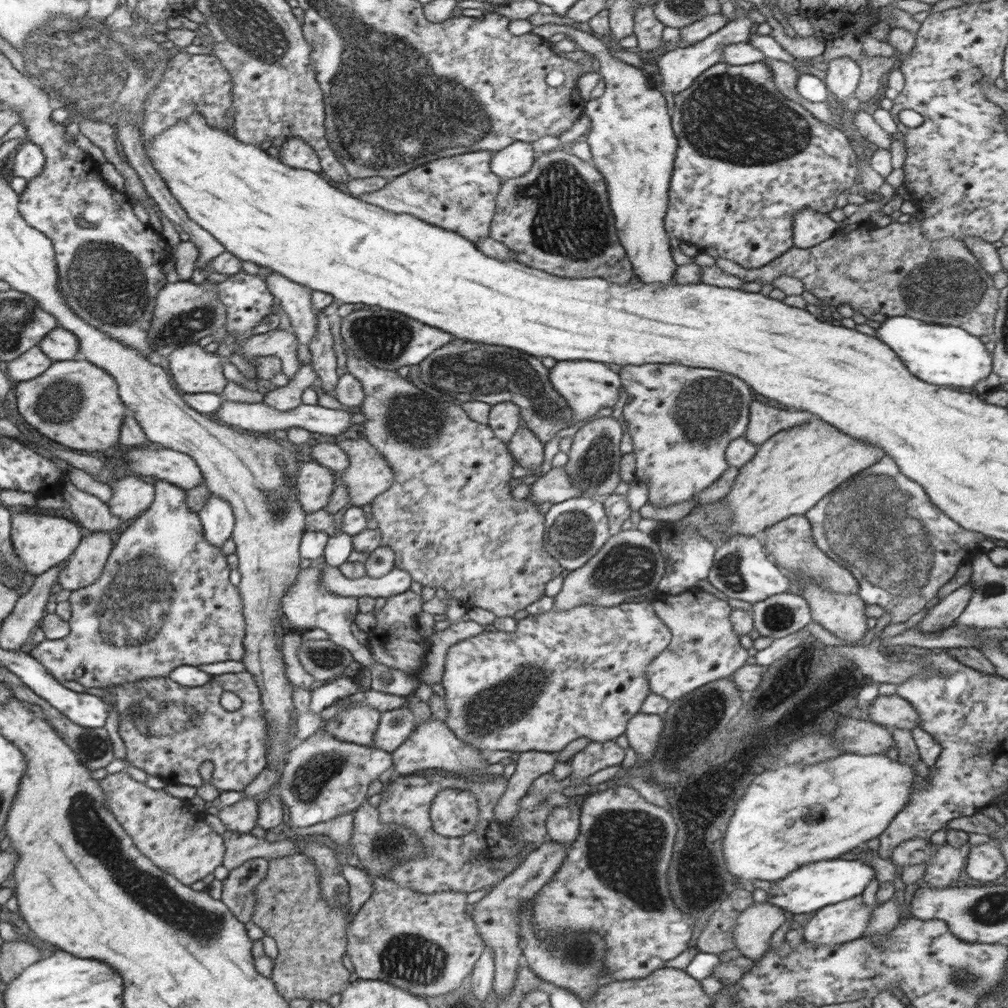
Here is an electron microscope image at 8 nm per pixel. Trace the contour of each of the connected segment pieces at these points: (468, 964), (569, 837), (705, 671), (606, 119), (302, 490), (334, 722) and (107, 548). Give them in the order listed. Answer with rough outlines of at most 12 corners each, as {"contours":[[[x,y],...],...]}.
{"contours":[[[388,879],[346,930],[355,978],[456,990],[486,948],[467,894]],[[553,807],[548,839],[570,845],[579,833],[581,809]],[[684,591],[653,607],[673,637],[648,666],[672,702],[730,677],[748,651],[728,601]],[[614,58],[583,112],[635,276],[678,267],[663,219],[678,150],[650,75]],[[316,461],[299,464],[296,500],[306,513],[328,506],[337,485]],[[351,704],[323,722],[342,742],[372,746],[381,711]],[[110,533],[86,534],[58,575],[77,591],[102,576],[113,552]]]}

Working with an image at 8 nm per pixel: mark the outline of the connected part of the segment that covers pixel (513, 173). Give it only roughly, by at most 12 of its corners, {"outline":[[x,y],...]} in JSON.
{"outline":[[516,141],[493,153],[491,171],[502,181],[531,169],[532,143]]}

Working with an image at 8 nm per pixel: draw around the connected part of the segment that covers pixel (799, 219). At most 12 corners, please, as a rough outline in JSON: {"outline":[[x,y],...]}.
{"outline":[[803,208],[794,214],[793,246],[807,249],[834,236],[841,223]]}

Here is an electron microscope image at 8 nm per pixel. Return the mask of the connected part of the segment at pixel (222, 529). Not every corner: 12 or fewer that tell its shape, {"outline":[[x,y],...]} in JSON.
{"outline":[[221,495],[197,514],[206,539],[224,546],[234,527],[233,507]]}

